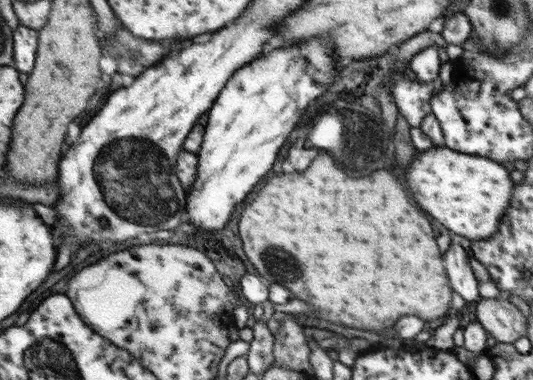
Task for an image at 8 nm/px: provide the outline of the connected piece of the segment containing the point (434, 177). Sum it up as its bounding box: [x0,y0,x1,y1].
[404,145,512,241]

